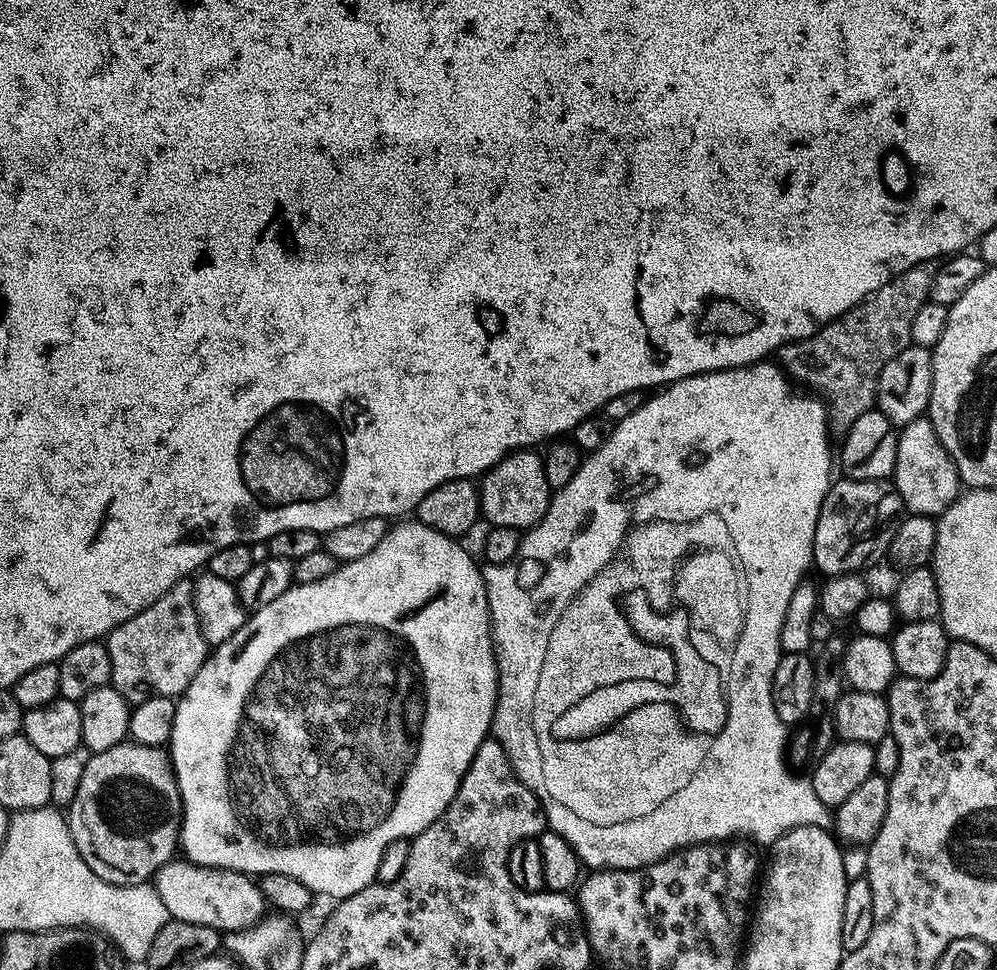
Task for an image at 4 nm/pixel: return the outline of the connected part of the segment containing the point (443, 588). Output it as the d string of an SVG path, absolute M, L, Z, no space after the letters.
M404 518L397 524L400 524L397 528L396 525L389 527L388 531L380 537L380 541L369 552L362 554L362 558L349 564L340 564L320 582L296 584L288 588L286 594L282 594L282 598L274 598L274 602L270 602L270 606L255 609L245 619L244 625L234 634L234 638L215 645L214 651L198 670L198 674L194 674L190 686L176 700L170 755L172 769L176 771L176 785L180 788L180 800L184 804L184 819L180 826L180 844L183 855L193 863L201 864L207 868L229 868L232 872L245 874L263 874L266 872L286 874L290 878L298 878L298 882L302 882L302 886L306 886L314 894L320 895L321 892L324 896L336 896L335 898L353 896L358 894L358 890L362 890L367 884L376 880L376 871L382 850L390 842L416 836L422 830L426 830L426 826L433 824L446 810L446 806L450 806L474 754L480 749L480 743L489 735L492 726L492 712L496 709L496 653L488 619L488 595L484 585L484 573L481 565L479 563L476 565L472 561L471 554L460 545L463 543L459 539L442 534L438 530L420 523L415 518Z

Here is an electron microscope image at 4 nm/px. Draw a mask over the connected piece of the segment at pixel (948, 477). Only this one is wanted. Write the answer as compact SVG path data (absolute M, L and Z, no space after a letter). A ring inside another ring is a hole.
M921 418L903 425L896 437L894 483L900 503L911 515L940 517L962 492L960 471L952 455L942 446L931 420Z

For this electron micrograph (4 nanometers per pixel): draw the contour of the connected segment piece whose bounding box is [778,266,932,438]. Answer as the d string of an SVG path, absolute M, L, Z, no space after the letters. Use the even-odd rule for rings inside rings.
M917 266L890 277L882 286L878 286L878 290L874 290L869 296L862 298L853 308L846 310L846 314L834 318L826 327L820 328L810 338L792 340L780 347L779 367L797 385L799 385L798 383L805 384L809 388L805 389L822 401L824 415L828 420L829 437L842 438L848 433L850 426L854 426L854 422L858 422L858 418L862 414L873 411L876 403L876 383L882 374L882 366L886 366L886 362L890 362L890 358L902 354L902 350L906 350L912 344L910 325L918 315L918 310L922 310L922 306L929 301L928 290L932 281L932 272L926 269L927 267Z

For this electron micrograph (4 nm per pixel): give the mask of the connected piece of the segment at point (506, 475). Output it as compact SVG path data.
M517 450L508 453L503 460L483 473L478 491L480 514L485 521L489 520L489 525L517 530L533 528L546 514L550 499L543 455L536 450Z

